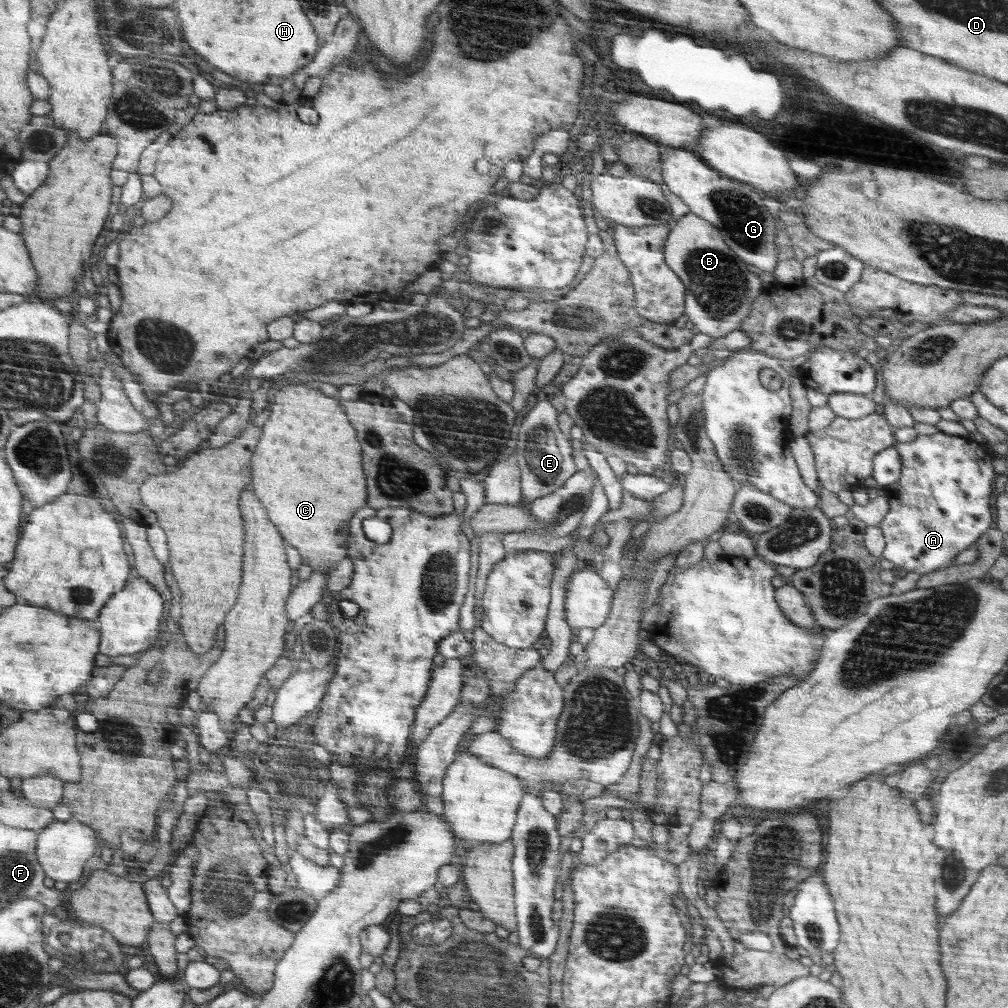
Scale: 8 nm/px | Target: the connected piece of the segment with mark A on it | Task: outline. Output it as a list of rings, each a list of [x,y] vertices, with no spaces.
[[[943,431],[931,435],[918,434],[914,440],[897,442],[892,448],[899,452],[903,466],[896,480],[884,483],[882,489],[887,494],[889,511],[879,524],[885,538],[885,549],[881,557],[901,566],[907,572],[919,575],[952,567],[954,558],[974,545],[992,524],[990,500],[992,482],[996,478],[992,466],[993,453],[968,436],[954,436]]]

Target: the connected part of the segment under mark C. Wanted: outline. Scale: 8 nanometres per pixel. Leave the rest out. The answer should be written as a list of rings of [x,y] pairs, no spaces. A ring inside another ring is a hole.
[[[287,385],[278,391],[271,393],[271,411],[268,420],[261,427],[264,438],[260,437],[258,447],[255,449],[256,458],[251,458],[251,474],[256,474],[256,482],[252,482],[256,494],[260,494],[260,502],[264,502],[264,506],[268,506],[268,514],[272,514],[272,522],[276,522],[276,526],[280,526],[280,534],[284,534],[284,538],[288,538],[288,544],[292,544],[300,553],[301,562],[308,564],[312,570],[330,570],[333,571],[343,558],[347,557],[347,538],[348,538],[348,522],[352,518],[352,514],[366,506],[366,482],[364,482],[364,472],[362,472],[362,450],[360,444],[356,440],[356,430],[350,426],[344,408],[340,404],[340,400],[335,397],[328,397],[305,385]]]

